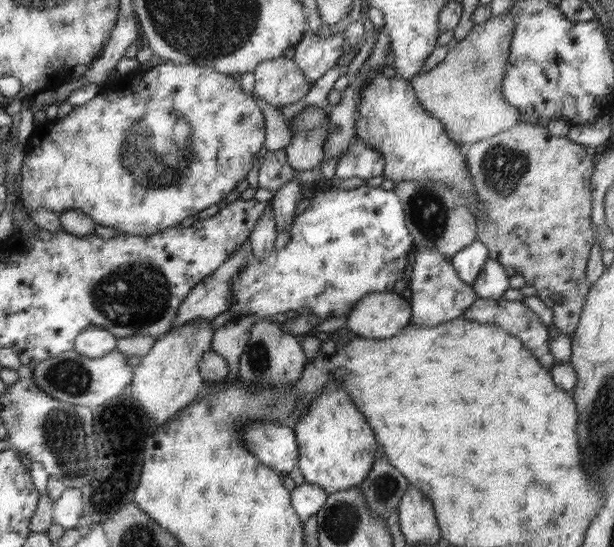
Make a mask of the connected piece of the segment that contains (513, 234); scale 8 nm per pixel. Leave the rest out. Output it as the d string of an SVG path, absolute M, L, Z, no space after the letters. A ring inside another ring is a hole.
M520 122L463 151L482 208L482 215L476 219L477 240L487 244L492 259L499 260L504 267L514 267L516 274L523 275L526 285L535 287L536 296L553 311L551 325L572 335L578 329L582 307L591 288L586 277L586 259L594 243L594 233L590 229L590 177L594 163L590 155L584 151L583 145L567 136L556 137L547 127L528 122ZM554 295L562 297L558 305L550 303L554 301Z

